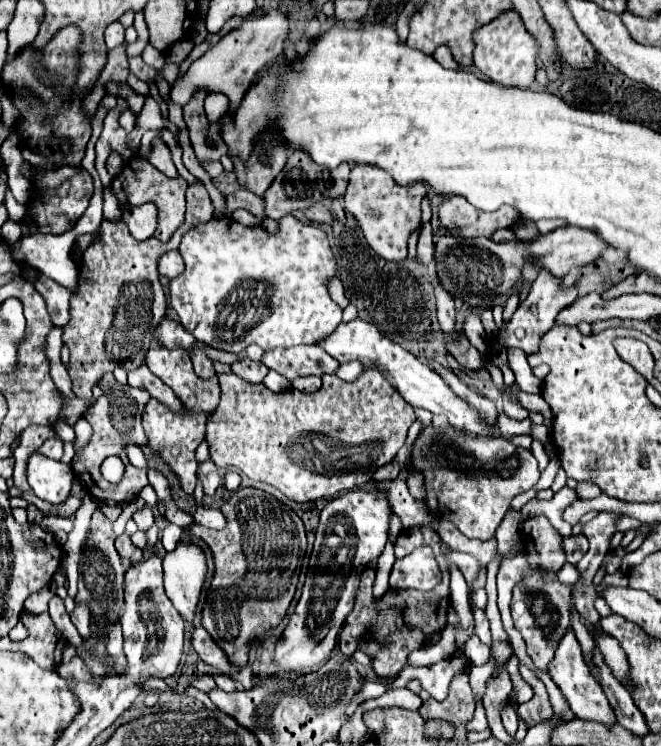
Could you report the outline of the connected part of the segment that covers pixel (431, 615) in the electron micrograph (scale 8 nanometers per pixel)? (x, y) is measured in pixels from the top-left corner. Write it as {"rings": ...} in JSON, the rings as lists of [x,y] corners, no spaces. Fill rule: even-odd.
{"rings":[[[443,565],[443,589],[445,589],[445,617],[437,615],[441,597],[435,593],[425,593],[417,589],[389,589],[381,599],[373,597],[375,569],[365,569],[361,573],[361,587],[357,591],[357,603],[339,633],[339,649],[351,655],[355,649],[371,657],[371,669],[377,677],[395,677],[405,665],[411,651],[421,649],[431,635],[435,635],[443,625],[447,625],[449,609],[449,569]]]}

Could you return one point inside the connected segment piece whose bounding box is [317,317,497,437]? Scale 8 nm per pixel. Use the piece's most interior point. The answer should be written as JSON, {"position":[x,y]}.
{"position":[419,386]}

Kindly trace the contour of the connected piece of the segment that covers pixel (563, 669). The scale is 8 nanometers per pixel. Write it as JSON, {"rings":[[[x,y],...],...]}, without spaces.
{"rings":[[[569,627],[569,633],[565,633],[565,637],[561,637],[561,641],[557,645],[557,653],[553,655],[553,661],[549,661],[549,675],[557,683],[557,687],[563,691],[571,711],[579,719],[599,721],[599,723],[605,723],[605,725],[617,723],[617,719],[613,717],[613,709],[609,709],[609,701],[605,701],[605,693],[603,693],[601,685],[593,679],[593,675],[591,675],[591,671],[589,671],[589,667],[583,659],[581,645],[579,645],[571,627]]]}

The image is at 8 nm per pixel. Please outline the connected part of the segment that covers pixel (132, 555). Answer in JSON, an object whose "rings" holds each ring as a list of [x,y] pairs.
{"rings":[[[121,535],[121,537],[117,537],[115,545],[117,545],[117,553],[119,553],[121,559],[125,559],[127,563],[135,565],[137,561],[143,559],[143,551],[131,543],[129,535]]]}

